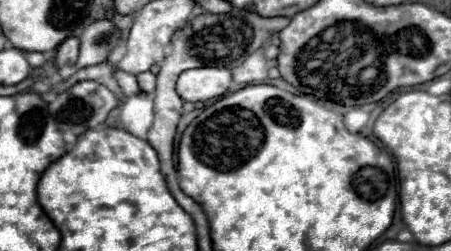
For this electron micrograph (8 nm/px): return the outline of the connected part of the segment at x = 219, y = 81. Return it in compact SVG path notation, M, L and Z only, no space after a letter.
M224 67L188 69L178 77L178 95L184 101L210 101L220 99L232 83L232 73Z

